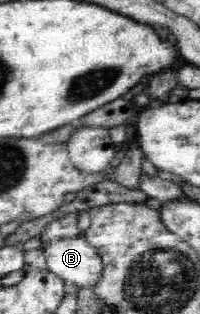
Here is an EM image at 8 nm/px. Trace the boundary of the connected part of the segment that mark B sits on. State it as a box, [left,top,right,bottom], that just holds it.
[43,237,103,289]

